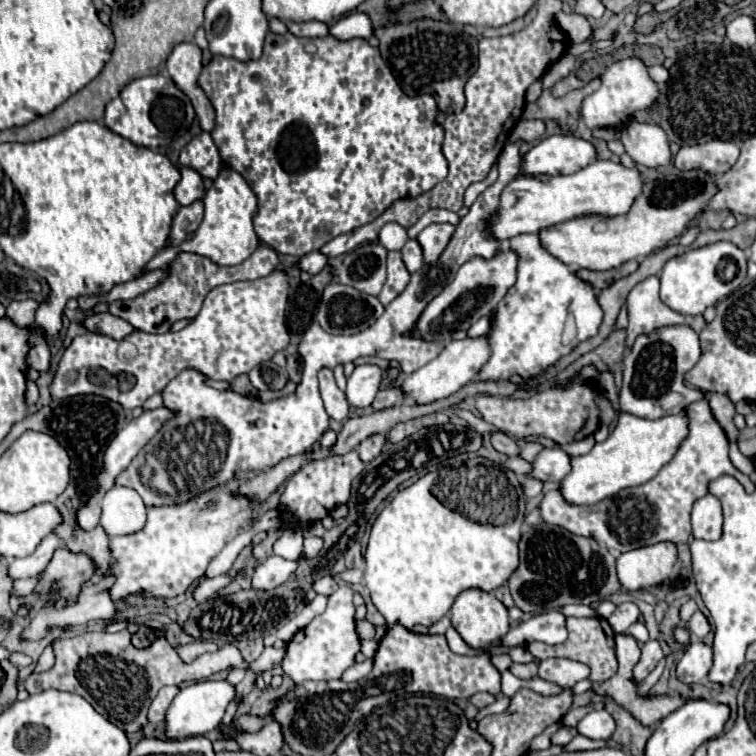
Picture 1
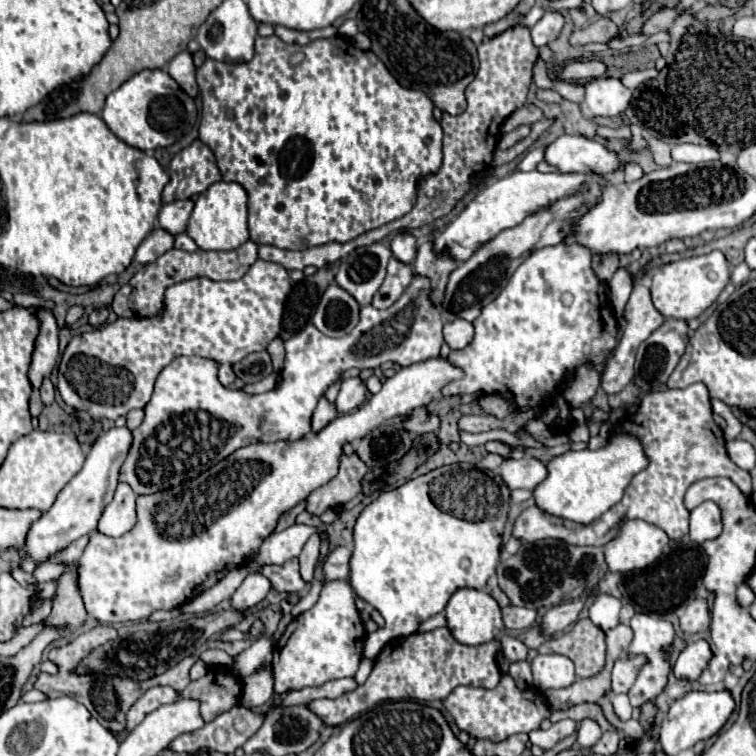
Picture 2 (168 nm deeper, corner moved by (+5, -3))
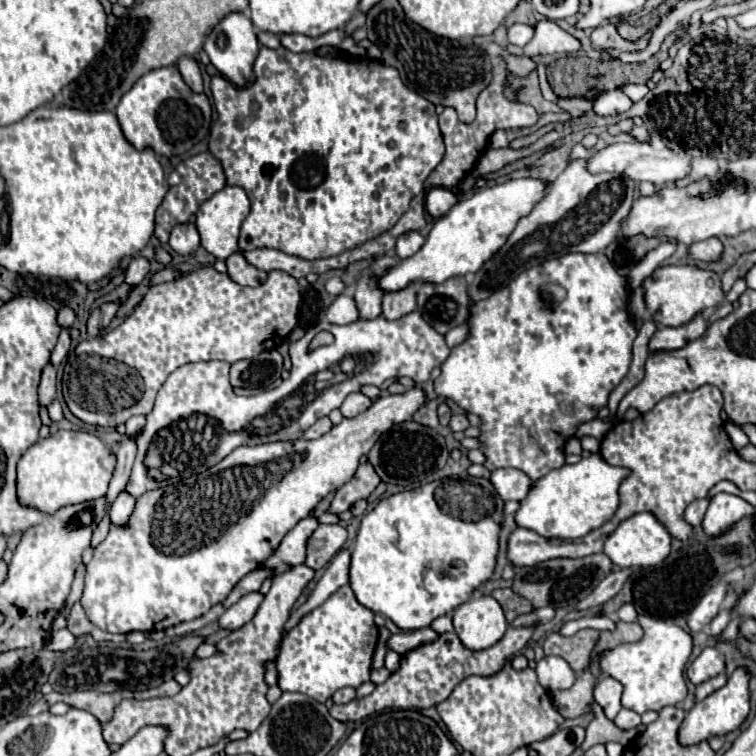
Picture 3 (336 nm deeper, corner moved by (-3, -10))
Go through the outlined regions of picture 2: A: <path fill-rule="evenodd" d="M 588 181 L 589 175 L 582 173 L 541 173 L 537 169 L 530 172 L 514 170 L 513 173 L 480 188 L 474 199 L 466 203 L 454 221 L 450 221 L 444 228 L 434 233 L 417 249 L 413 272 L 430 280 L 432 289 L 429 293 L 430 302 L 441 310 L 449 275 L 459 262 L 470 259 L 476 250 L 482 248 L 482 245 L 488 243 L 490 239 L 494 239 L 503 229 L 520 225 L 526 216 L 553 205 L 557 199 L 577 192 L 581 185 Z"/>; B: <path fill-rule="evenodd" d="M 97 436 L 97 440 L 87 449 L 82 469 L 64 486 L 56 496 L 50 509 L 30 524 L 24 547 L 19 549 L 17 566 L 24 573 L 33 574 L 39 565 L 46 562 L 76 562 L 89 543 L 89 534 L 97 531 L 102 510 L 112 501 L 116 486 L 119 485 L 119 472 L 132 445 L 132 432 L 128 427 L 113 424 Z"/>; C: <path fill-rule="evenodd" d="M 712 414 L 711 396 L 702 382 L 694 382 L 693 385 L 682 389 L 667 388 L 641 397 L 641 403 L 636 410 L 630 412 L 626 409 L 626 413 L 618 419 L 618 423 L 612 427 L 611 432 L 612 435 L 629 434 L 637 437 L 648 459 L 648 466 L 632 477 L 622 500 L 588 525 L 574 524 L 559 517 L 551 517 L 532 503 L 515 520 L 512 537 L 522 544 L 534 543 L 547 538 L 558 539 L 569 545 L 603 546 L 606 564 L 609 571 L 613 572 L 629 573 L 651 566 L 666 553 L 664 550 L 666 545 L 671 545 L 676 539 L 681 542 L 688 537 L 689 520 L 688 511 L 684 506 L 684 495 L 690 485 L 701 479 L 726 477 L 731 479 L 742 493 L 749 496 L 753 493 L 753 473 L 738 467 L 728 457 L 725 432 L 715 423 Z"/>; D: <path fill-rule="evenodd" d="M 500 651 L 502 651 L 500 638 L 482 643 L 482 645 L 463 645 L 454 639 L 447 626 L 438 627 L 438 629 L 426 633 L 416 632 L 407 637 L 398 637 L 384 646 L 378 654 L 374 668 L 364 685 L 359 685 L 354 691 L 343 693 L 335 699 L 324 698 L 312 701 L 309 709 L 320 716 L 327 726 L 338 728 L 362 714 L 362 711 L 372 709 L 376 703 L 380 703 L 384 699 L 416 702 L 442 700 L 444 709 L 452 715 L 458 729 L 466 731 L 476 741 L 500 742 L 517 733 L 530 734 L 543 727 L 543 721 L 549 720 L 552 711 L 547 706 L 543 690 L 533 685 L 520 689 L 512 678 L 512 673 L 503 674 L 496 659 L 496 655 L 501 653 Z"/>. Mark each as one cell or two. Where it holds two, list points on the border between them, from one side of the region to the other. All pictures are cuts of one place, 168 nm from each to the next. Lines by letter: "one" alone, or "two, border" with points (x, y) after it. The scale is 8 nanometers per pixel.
A: two, border (432, 237), (431, 249), (437, 255), (446, 253), (458, 262)
B: two, border (88, 536), (82, 535), (73, 540), (56, 552), (49, 561)
C: two, border (672, 541), (655, 524), (641, 518), (629, 518), (619, 526), (616, 535), (602, 545)
D: two, border (503, 674), (499, 681), (491, 688), (460, 684), (443, 700)

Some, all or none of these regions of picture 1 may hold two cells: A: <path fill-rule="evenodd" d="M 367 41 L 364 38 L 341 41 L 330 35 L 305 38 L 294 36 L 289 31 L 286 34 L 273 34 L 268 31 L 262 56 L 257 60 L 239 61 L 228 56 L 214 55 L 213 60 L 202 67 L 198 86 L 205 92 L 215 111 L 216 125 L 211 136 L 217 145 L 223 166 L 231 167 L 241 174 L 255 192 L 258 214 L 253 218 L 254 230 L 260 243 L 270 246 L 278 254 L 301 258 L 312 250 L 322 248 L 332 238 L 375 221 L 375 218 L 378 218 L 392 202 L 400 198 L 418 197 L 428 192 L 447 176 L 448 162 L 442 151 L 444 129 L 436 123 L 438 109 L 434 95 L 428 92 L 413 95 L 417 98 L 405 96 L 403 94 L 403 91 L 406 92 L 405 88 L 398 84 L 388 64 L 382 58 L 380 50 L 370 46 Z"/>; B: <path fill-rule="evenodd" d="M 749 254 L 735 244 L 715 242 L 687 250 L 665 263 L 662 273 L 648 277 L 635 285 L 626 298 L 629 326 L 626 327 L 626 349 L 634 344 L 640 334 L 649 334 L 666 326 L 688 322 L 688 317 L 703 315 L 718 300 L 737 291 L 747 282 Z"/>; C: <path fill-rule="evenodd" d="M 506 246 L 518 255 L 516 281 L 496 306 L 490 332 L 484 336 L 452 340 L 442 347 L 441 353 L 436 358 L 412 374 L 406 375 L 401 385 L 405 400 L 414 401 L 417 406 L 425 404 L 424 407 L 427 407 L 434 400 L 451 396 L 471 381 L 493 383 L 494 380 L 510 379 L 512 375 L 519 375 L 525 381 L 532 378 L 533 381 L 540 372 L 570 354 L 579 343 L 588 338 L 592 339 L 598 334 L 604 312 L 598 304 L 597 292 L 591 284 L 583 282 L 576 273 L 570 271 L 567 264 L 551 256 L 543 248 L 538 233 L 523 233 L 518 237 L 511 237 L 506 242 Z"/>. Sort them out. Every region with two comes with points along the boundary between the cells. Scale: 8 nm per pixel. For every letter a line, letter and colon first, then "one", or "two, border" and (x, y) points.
A: one
B: two, border (659, 276), (660, 299), (666, 305), (687, 317)
C: two, border (488, 335), (487, 342), (490, 345), (491, 352), (487, 361), (476, 375), (477, 379)

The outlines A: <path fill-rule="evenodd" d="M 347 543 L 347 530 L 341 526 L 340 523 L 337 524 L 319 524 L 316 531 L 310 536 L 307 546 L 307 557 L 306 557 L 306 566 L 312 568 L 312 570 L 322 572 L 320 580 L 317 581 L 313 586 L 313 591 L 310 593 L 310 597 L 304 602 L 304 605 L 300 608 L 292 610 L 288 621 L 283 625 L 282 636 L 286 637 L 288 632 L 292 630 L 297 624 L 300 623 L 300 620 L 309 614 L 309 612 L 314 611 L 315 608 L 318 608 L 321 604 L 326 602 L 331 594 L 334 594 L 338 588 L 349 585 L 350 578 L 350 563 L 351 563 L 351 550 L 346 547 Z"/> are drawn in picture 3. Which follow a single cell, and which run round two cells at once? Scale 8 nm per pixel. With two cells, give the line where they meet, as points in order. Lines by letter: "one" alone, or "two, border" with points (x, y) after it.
A: two, border (345, 546), (331, 558), (322, 571)

